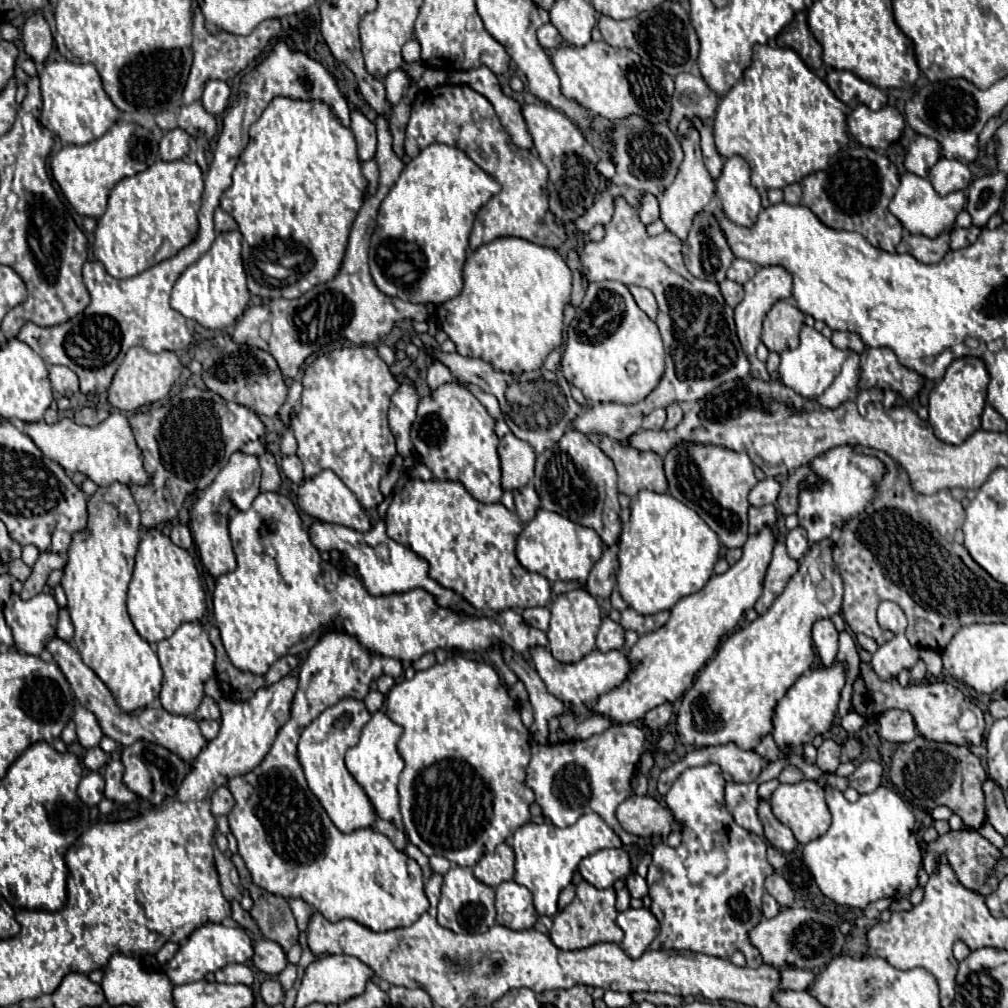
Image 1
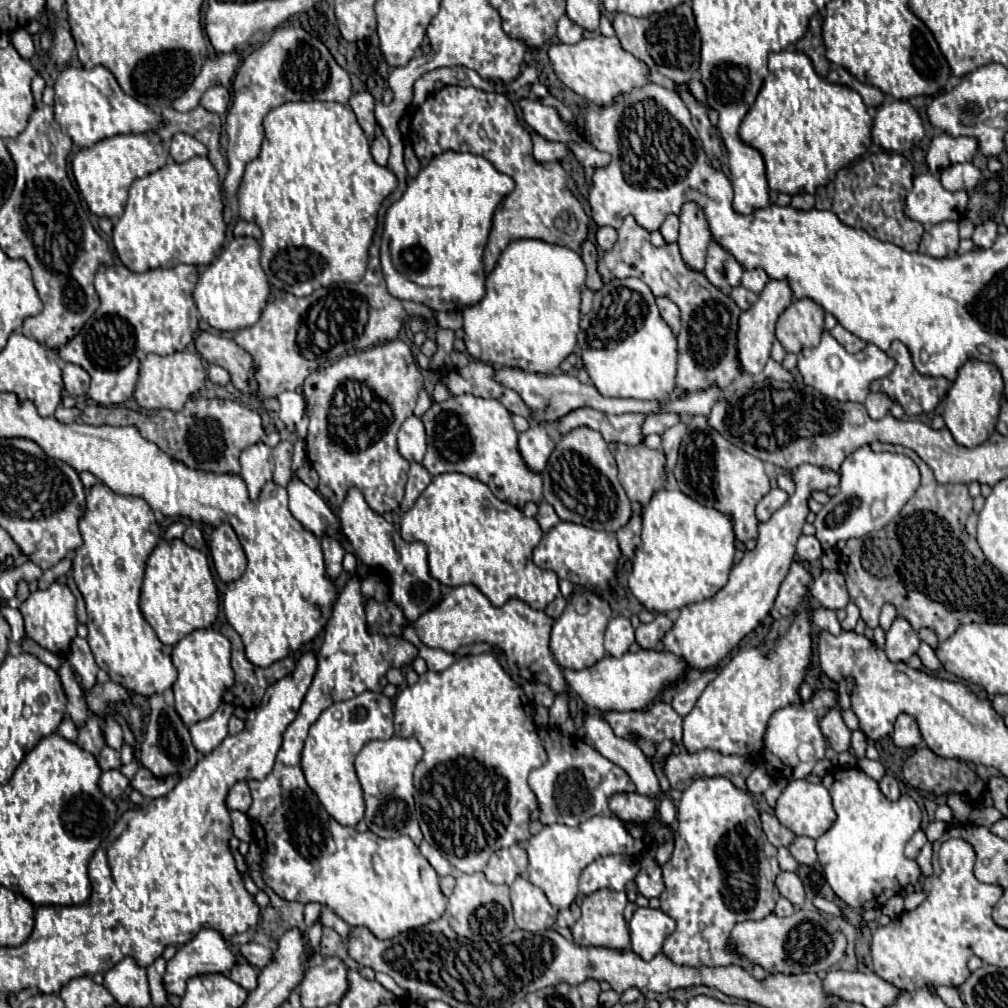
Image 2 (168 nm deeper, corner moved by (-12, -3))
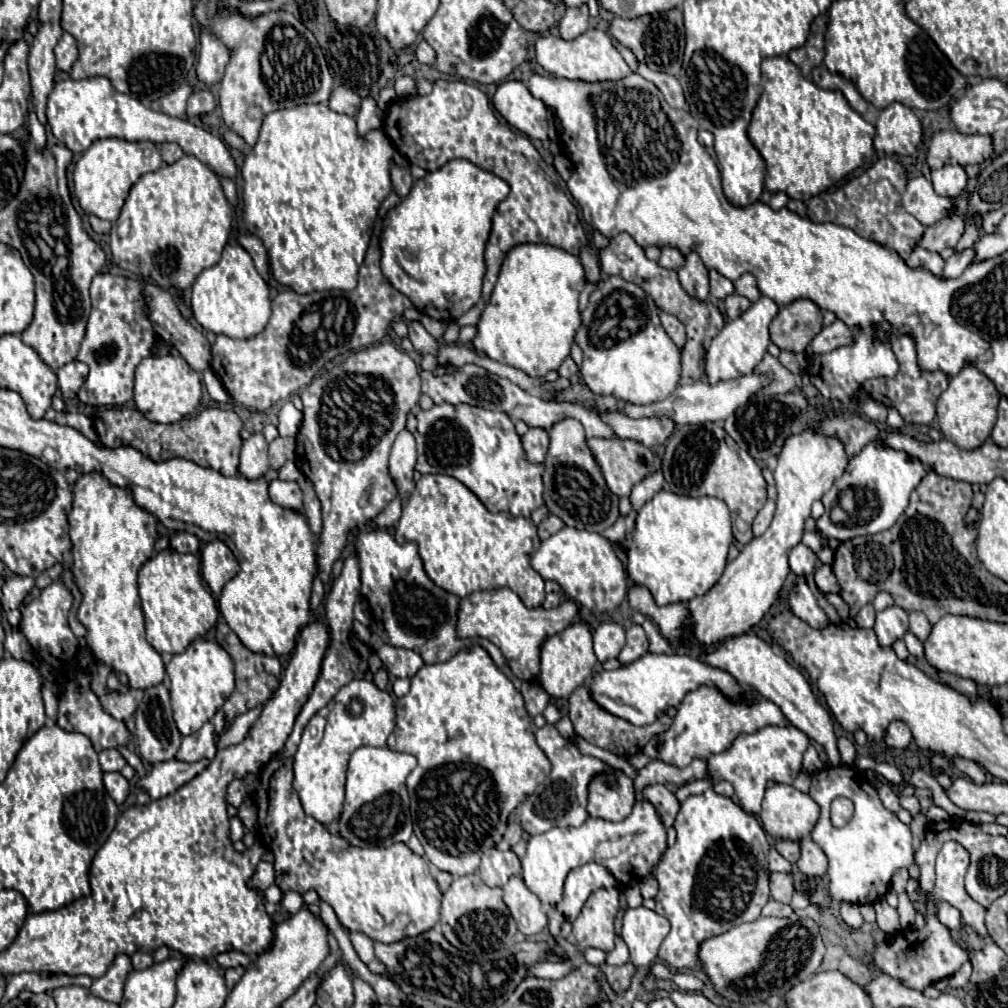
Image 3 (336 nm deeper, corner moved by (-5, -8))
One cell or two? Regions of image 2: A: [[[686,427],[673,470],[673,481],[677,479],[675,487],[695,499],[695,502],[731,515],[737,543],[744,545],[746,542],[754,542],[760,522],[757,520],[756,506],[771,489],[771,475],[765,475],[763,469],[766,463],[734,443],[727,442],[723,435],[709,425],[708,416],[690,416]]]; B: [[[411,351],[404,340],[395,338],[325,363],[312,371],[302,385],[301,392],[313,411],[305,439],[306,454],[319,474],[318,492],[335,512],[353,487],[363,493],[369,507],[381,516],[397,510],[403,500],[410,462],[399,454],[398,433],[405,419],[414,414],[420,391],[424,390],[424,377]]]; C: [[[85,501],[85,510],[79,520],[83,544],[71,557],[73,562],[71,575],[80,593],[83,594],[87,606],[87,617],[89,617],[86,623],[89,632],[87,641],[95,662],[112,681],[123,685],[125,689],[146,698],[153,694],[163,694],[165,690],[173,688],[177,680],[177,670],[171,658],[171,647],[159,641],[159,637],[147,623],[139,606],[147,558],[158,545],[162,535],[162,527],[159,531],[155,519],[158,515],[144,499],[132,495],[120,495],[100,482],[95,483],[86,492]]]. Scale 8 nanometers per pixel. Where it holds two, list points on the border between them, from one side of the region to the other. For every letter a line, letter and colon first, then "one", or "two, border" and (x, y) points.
A: one
B: one
C: one

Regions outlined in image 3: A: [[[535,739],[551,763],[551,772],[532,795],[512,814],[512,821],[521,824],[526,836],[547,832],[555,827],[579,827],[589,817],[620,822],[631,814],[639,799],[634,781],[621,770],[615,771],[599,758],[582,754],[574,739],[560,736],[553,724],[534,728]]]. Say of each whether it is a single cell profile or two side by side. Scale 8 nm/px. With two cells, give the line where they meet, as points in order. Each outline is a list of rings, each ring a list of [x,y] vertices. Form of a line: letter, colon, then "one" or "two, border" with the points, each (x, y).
A: two, border (615, 771), (599, 773), (590, 781), (587, 788), (586, 804), (589, 816)

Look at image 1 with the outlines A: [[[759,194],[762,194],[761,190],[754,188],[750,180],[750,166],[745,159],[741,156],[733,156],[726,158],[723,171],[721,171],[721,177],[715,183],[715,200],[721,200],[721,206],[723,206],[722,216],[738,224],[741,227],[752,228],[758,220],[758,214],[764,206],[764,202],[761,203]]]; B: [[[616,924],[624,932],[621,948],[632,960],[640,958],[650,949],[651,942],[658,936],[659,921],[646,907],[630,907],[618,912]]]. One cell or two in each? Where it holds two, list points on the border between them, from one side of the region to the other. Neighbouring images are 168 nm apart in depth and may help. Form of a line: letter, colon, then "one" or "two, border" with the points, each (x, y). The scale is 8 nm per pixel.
A: one
B: one

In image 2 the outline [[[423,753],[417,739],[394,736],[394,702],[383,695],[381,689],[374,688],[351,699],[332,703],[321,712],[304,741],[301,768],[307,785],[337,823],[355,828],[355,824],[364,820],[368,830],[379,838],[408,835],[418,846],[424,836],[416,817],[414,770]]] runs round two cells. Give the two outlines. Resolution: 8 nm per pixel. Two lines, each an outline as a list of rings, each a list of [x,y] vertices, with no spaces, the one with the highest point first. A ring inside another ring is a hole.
[[[379,688],[332,703],[311,725],[304,741],[301,768],[321,806],[340,825],[355,828],[355,824],[364,820],[363,791],[354,769],[356,755],[369,741],[387,740],[393,736],[394,702]]]
[[[393,736],[387,740],[369,741],[356,755],[354,769],[363,791],[364,824],[377,837],[388,839],[408,835],[417,846],[424,840],[414,802],[414,770],[423,753],[417,739]]]

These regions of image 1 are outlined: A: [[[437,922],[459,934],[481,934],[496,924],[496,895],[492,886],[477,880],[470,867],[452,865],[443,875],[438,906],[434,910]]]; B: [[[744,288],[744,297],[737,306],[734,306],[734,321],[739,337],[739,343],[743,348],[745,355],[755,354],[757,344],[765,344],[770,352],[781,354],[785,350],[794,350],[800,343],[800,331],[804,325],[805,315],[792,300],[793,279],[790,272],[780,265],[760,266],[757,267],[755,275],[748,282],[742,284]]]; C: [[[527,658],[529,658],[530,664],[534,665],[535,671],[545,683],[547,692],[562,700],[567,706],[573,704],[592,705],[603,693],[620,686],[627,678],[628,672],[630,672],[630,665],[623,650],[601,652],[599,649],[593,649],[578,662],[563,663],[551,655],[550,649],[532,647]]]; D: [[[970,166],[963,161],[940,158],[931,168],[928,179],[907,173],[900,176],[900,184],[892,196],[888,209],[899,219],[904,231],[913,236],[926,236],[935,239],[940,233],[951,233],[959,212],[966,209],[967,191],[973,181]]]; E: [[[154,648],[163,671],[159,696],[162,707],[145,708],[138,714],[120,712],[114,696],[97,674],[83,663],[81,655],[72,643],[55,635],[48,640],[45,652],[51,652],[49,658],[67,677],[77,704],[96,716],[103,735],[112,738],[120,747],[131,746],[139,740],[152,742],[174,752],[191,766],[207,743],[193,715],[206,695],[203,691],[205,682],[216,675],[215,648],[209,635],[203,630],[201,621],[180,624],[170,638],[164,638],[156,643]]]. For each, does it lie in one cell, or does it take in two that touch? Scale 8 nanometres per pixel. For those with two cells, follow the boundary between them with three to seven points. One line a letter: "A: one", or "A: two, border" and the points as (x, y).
A: one
B: two, border (791, 300), (789, 298), (779, 299), (766, 312), (761, 322), (760, 340), (762, 342)
C: one
D: two, border (929, 179), (930, 185), (942, 196), (955, 190), (966, 192)
E: two, border (161, 707), (171, 713), (192, 716)

